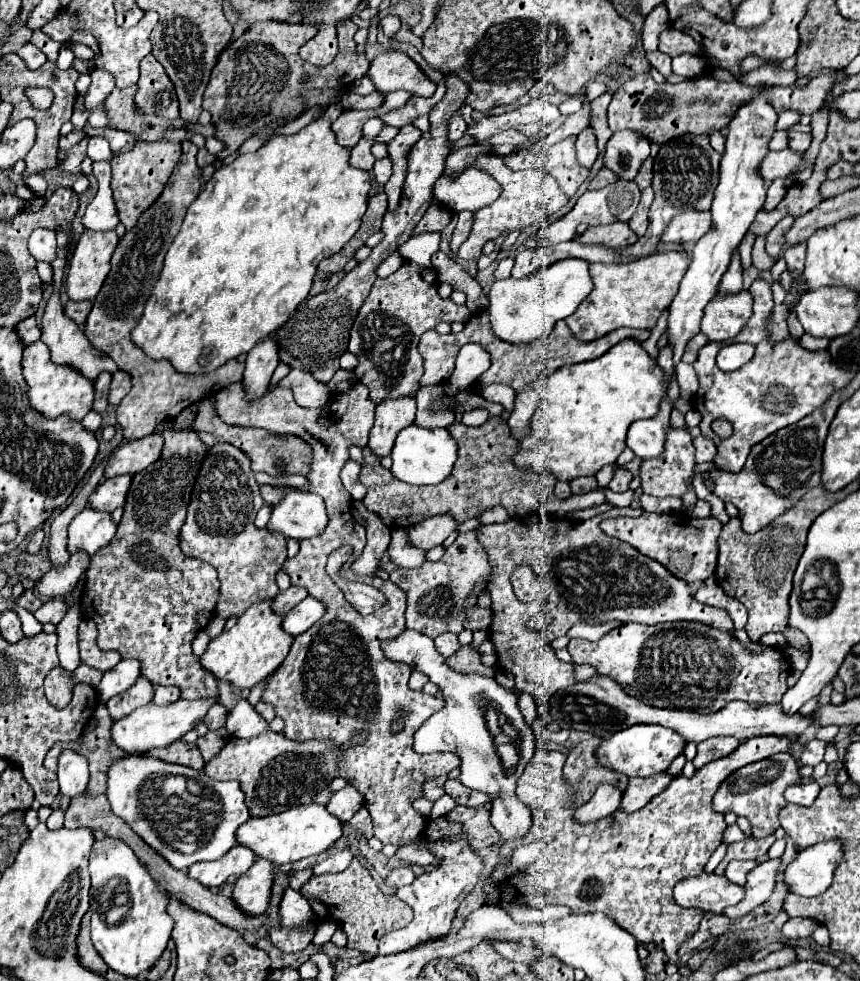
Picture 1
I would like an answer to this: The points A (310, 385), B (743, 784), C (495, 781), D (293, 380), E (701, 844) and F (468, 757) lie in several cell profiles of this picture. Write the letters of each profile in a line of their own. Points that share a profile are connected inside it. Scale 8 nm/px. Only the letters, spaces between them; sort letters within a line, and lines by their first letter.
A D
B
C F
E

